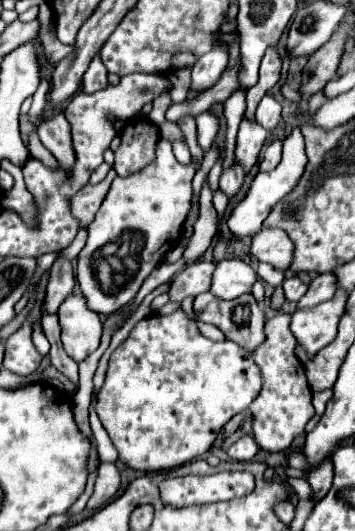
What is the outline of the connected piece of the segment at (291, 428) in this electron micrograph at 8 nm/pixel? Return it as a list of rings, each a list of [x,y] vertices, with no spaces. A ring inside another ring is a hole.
[[[276,314],[274,318],[270,318],[266,322],[266,340],[264,344],[260,344],[260,348],[254,350],[254,360],[262,370],[262,390],[258,394],[258,398],[250,404],[250,412],[252,412],[252,434],[256,444],[260,446],[260,450],[266,452],[282,452],[288,448],[288,444],[294,440],[296,434],[304,431],[307,422],[315,415],[314,407],[312,406],[312,395],[305,368],[302,362],[296,358],[294,354],[296,348],[296,338],[290,332],[290,314]]]

